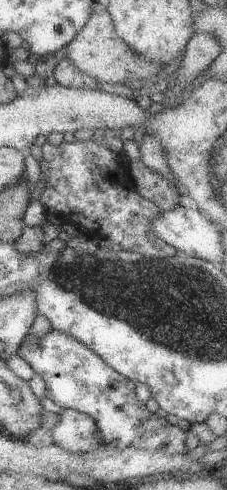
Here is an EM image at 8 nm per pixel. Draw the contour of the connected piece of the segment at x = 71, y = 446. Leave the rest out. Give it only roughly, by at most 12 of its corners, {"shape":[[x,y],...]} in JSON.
{"shape":[[61,410],[50,430],[63,450],[86,453],[103,448],[93,418]]}

